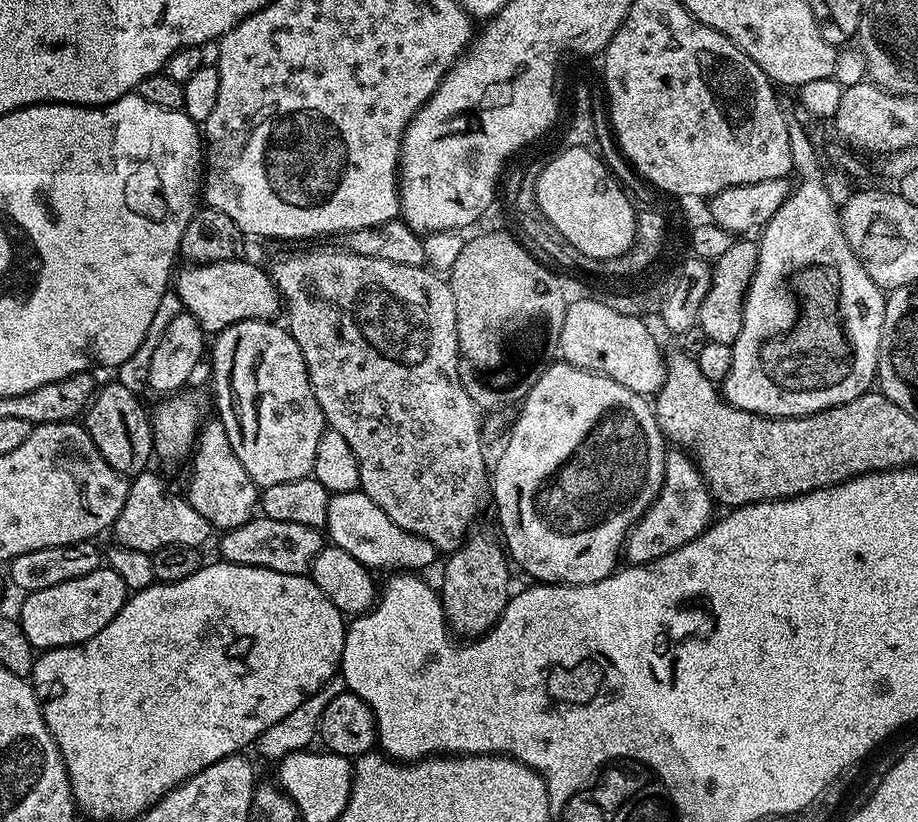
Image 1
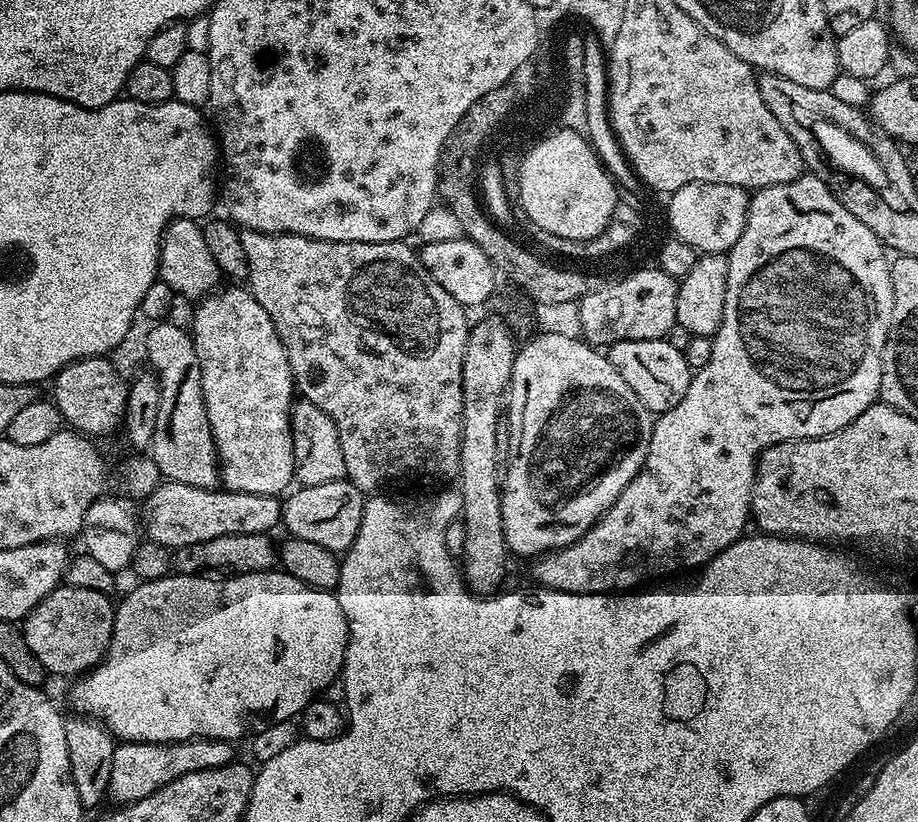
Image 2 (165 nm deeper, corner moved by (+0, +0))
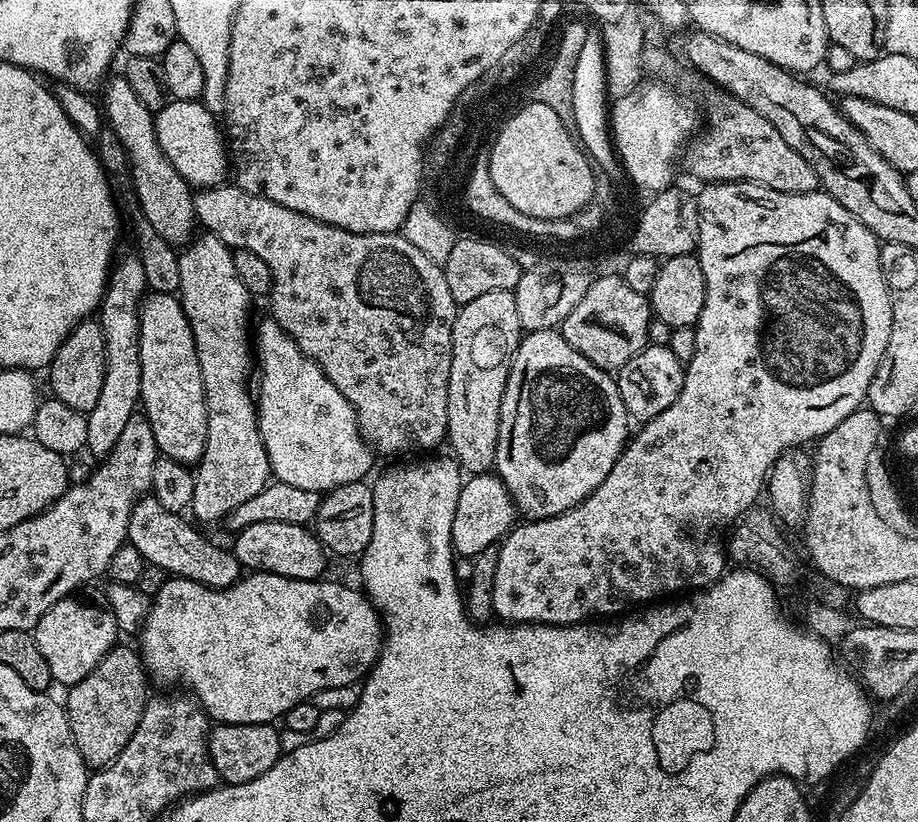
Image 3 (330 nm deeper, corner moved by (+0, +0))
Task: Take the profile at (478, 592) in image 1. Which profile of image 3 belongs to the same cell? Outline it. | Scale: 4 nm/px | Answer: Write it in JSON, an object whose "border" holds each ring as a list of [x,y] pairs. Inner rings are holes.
{"border":[[[490,290],[474,302],[459,305],[452,327],[452,357],[448,383],[447,447],[465,473],[487,473],[496,463],[498,422],[512,360],[520,345],[522,329],[514,294]]]}

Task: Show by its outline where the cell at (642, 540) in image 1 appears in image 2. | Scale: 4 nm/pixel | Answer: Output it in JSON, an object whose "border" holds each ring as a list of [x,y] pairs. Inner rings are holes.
{"border":[[[802,174],[794,182],[762,188],[751,193],[742,236],[738,238],[738,242],[734,242],[734,246],[726,255],[726,306],[722,310],[722,322],[716,335],[712,337],[710,362],[695,369],[686,394],[682,394],[682,402],[655,417],[650,446],[646,450],[646,462],[642,470],[638,470],[630,486],[626,486],[626,490],[618,494],[618,502],[614,502],[614,506],[606,510],[606,514],[585,536],[564,548],[537,555],[531,561],[532,576],[536,579],[533,581],[539,587],[562,590],[570,594],[619,594],[639,589],[640,580],[648,580],[651,576],[668,576],[671,572],[682,571],[683,568],[703,569],[704,565],[722,554],[722,550],[726,550],[734,541],[745,535],[747,528],[744,527],[750,524],[752,486],[757,478],[756,465],[767,448],[787,440],[809,440],[834,434],[842,430],[842,426],[854,422],[854,418],[858,418],[862,410],[877,403],[882,382],[882,354],[894,310],[894,290],[889,253],[872,233],[870,226],[862,226],[862,222],[858,222],[858,218],[854,218],[854,214],[850,214],[850,210],[846,210],[842,202],[838,202],[836,195],[823,180],[811,174]]]}

